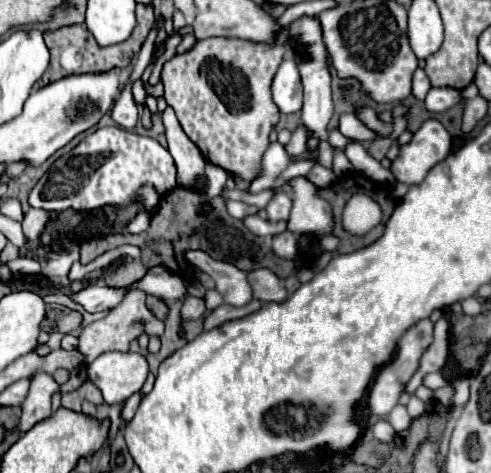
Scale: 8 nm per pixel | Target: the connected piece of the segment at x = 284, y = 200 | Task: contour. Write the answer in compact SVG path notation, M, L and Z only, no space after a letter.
M277 191L273 195L273 199L269 201L269 205L265 207L267 211L267 219L271 223L277 223L281 219L289 219L289 213L291 213L291 199L285 191Z

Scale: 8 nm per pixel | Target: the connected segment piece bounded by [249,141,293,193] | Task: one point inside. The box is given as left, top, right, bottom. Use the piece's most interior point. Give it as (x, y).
(275, 161)

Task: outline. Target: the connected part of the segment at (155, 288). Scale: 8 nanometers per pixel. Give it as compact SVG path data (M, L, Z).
M145 273L145 277L141 277L133 289L141 289L147 295L155 295L165 299L167 303L173 303L175 299L181 299L185 293L185 285L183 279L175 273L161 273L161 275L153 275L153 273Z

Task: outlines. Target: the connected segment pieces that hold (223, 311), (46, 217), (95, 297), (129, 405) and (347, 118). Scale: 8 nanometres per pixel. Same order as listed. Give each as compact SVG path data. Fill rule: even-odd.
M255 299L253 303L249 303L247 307L233 307L233 305L221 305L217 309L213 309L207 317L205 317L205 325L203 325L203 331L211 331L227 321L233 321L233 319L239 319L239 317L245 317L249 315L251 311L257 311L259 309L259 301Z
M29 209L27 215L25 215L25 221L23 221L23 231L25 231L25 237L29 241L35 241L41 237L41 233L45 231L45 227L55 219L57 215L55 213L45 213L45 209Z
M89 283L79 293L75 293L73 299L77 303L81 303L89 313L95 313L95 311L109 311L109 309L113 309L113 305L121 303L121 297L125 293L127 293L127 289L121 289L121 287Z
M133 393L133 395L125 401L123 421L129 421L129 419L135 415L135 411L137 411L137 407L139 407L139 401L141 401L141 393Z
M343 113L339 119L339 131L351 141L373 141L373 139L377 139L377 133L369 133L369 129L365 129L365 125L361 125L361 121L357 121L357 115Z

